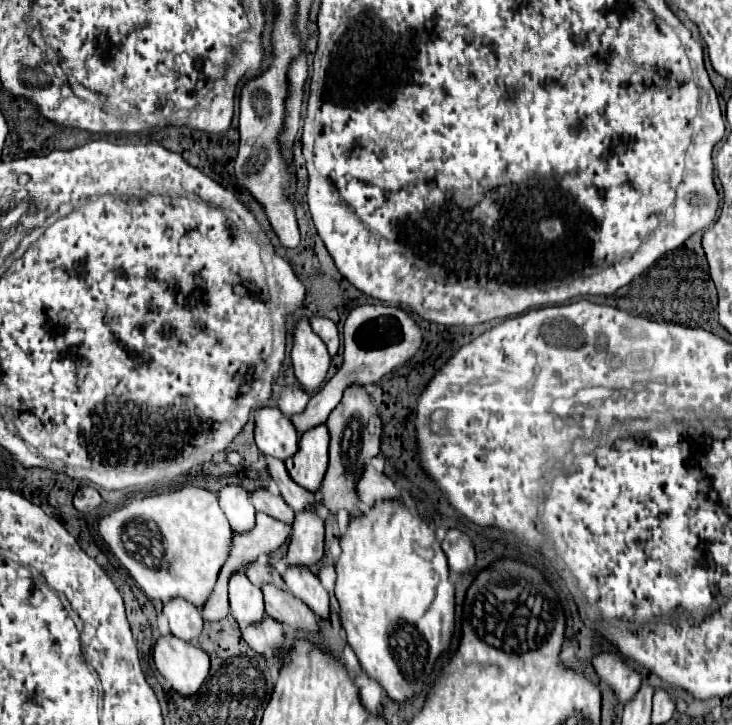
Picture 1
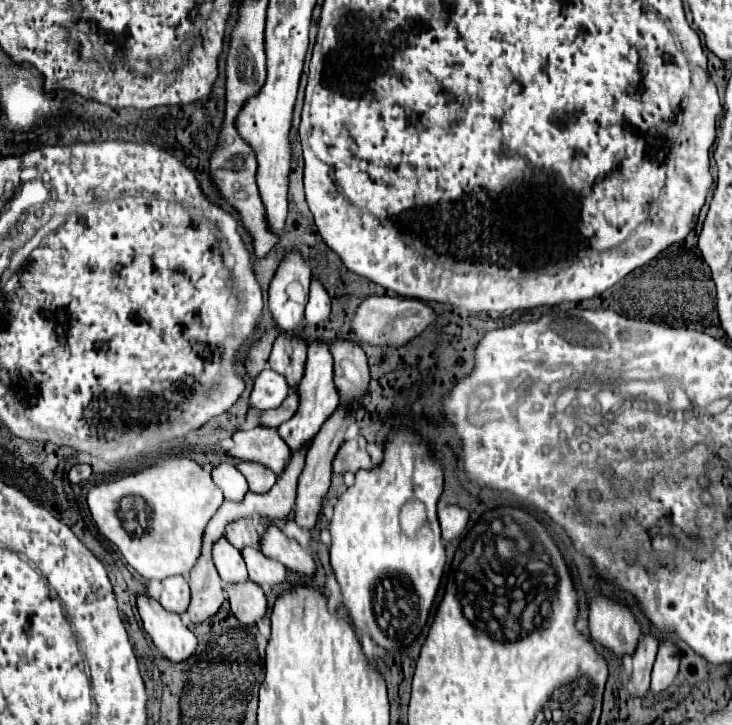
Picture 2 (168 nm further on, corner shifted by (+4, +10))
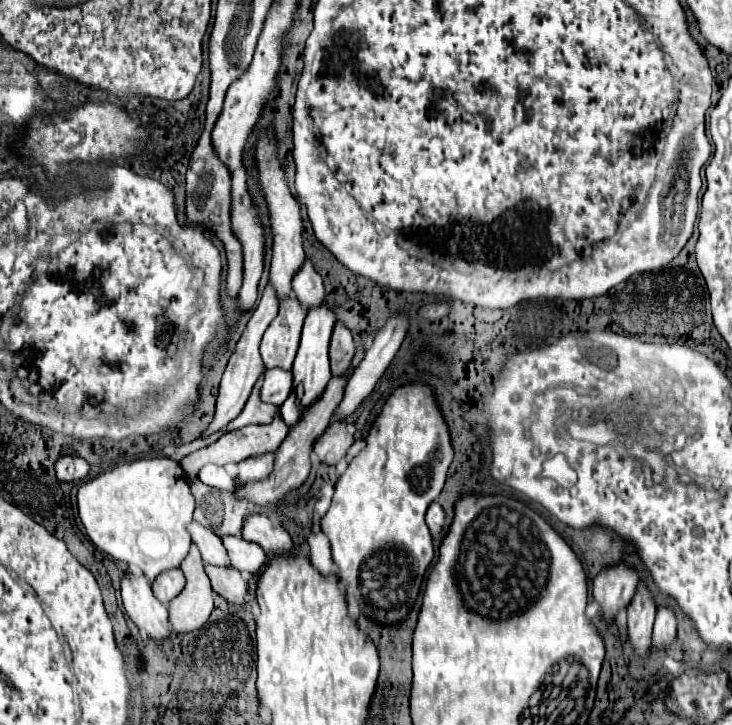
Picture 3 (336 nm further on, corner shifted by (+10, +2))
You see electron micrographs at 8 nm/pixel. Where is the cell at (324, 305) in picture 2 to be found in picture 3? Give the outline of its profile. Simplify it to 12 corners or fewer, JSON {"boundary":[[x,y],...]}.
{"boundary":[[305,258],[293,292],[307,308],[325,300],[323,280]]}

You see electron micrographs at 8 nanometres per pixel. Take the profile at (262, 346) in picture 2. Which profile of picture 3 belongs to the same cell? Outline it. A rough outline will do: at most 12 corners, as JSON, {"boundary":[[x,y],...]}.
{"boundary":[[263,296],[223,372],[217,410],[203,432],[223,430],[243,410],[263,372],[259,344],[277,314]]}

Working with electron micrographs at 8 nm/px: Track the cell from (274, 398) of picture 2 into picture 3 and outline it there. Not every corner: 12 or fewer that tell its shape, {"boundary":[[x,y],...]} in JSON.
{"boundary":[[291,370],[265,372],[261,400],[281,406],[293,390]]}

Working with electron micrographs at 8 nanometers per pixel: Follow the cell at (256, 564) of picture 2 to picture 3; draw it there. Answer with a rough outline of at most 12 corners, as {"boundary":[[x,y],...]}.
{"boundary":[[241,536],[221,538],[245,578],[261,572],[265,552]]}

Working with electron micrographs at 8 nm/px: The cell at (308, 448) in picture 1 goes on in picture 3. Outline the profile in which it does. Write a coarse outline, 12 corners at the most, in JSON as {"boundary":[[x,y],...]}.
{"boundary":[[325,302],[307,312],[293,364],[287,426],[323,394],[337,322]]}

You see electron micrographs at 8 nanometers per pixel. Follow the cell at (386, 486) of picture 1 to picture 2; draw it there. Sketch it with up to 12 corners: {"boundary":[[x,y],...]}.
{"boundary":[[361,434],[347,440],[333,460],[333,474],[355,474],[375,464]]}

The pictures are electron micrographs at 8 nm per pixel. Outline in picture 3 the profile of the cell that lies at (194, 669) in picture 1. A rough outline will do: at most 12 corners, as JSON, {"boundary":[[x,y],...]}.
{"boundary":[[125,574],[129,618],[153,640],[169,638],[167,608],[145,576]]}

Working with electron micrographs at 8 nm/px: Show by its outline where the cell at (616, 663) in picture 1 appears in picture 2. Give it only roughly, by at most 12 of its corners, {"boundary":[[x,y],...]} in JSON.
{"boundary":[[613,598],[589,608],[591,640],[615,656],[633,656],[639,624]]}

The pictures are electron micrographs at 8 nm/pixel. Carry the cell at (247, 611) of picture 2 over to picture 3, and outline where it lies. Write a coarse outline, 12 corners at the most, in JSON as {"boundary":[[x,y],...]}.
{"boundary":[[205,566],[211,586],[233,604],[247,602],[247,582],[233,566]]}

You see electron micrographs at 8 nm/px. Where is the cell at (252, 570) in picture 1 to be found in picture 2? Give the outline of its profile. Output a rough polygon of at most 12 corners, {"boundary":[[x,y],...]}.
{"boundary":[[237,520],[225,538],[237,550],[259,548],[261,536],[251,520]]}

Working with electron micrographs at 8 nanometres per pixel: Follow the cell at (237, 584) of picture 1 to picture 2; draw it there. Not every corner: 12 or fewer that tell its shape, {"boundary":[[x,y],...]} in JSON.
{"boundary":[[227,538],[213,546],[223,584],[247,582],[247,566]]}

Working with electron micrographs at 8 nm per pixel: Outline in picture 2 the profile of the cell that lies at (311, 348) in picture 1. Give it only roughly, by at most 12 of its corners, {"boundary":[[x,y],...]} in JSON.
{"boundary":[[291,252],[269,286],[283,332],[303,336],[309,266]]}

